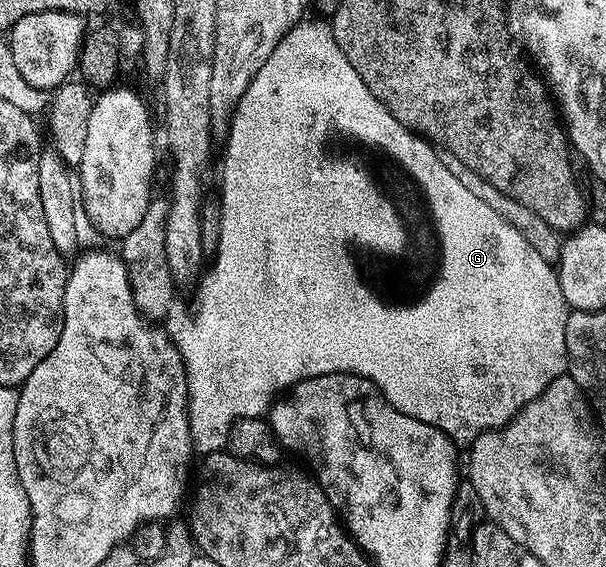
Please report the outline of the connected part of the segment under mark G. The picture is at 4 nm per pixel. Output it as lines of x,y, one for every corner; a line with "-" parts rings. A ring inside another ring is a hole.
301,20
289,29
271,56
267,56
263,68
255,72
251,84
247,84
247,92
243,92
237,101
233,120
229,123
229,133
223,142
225,163
221,166
219,188
222,226
219,228
218,248
211,258
213,267
202,278
200,275
196,279
197,291
193,294
189,310
174,308
167,319
169,339
175,344
181,363
185,365
192,449
201,456
224,451
228,432
234,422
241,418
261,418
278,395
308,378
328,374
354,374
366,378
389,403
403,412
403,416
411,416
415,420
423,420
423,424
434,426
454,444
469,444
485,430
504,426
522,406
537,398
563,374
563,302
550,279
548,282
544,272
537,270
538,259
531,256
525,237
497,212
491,212
483,200
467,192
467,188
463,188
463,184
459,184
459,180
455,180
455,176
443,168
440,153
426,139
395,120
392,112
378,98
371,96
367,84
359,80
359,72
351,68
351,60
343,56
333,35
332,25
325,20
317,21
321,22
-
405,218
435,218
441,240
437,240
435,270
427,290
423,292
423,300
413,308
391,310
379,304
369,292
365,292
365,288
357,286
357,274
351,258
347,258
345,242
355,240
357,244
361,242
363,246
377,250
399,248
403,244
403,228
409,224

